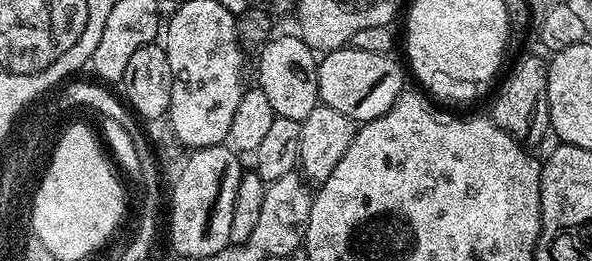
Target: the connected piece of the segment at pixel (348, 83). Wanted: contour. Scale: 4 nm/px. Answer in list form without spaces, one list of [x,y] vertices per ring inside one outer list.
[[[350,45],[326,52],[317,63],[319,97],[322,106],[337,109],[337,113],[345,113],[345,117],[354,119],[359,125],[381,117],[405,90],[405,84],[403,84],[405,67],[395,58],[394,54],[361,53],[361,49]]]

